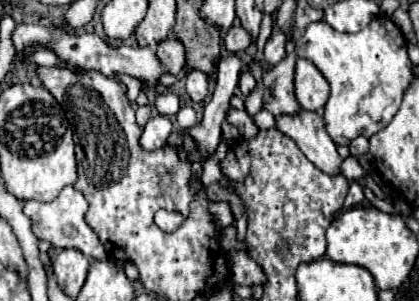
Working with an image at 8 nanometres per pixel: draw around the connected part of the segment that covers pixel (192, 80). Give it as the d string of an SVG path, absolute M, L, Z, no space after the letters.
M191 71L187 75L187 95L197 103L207 97L207 75L203 71Z

